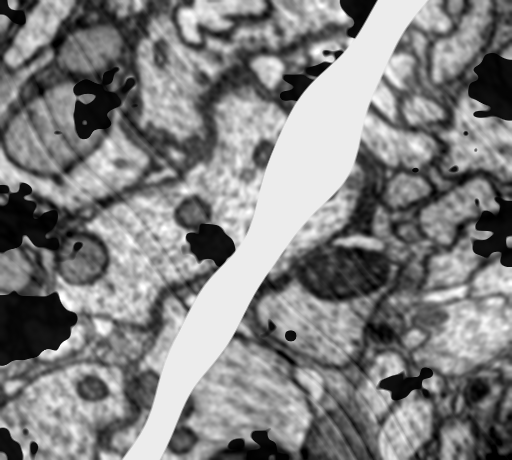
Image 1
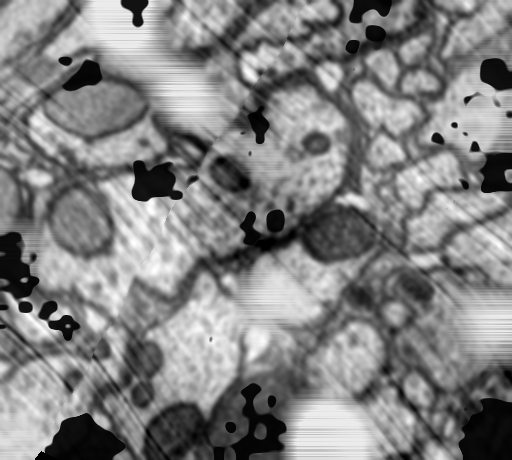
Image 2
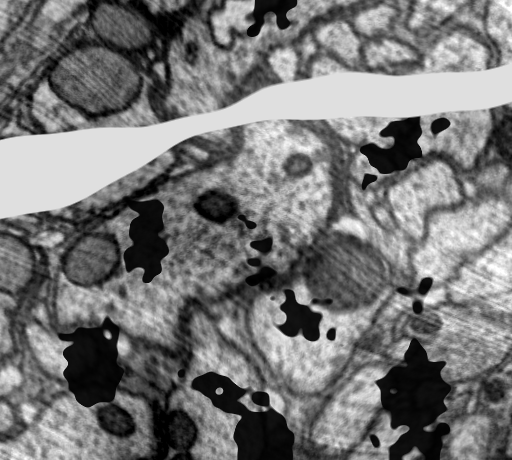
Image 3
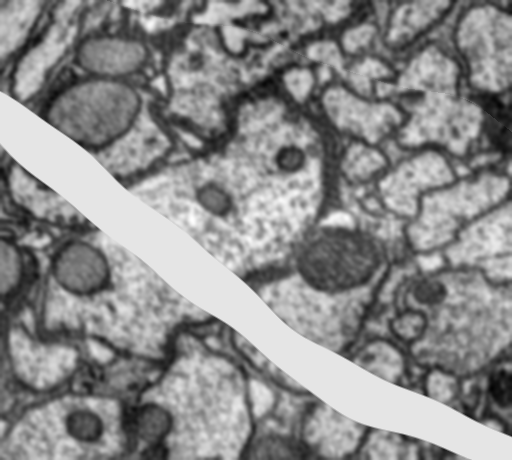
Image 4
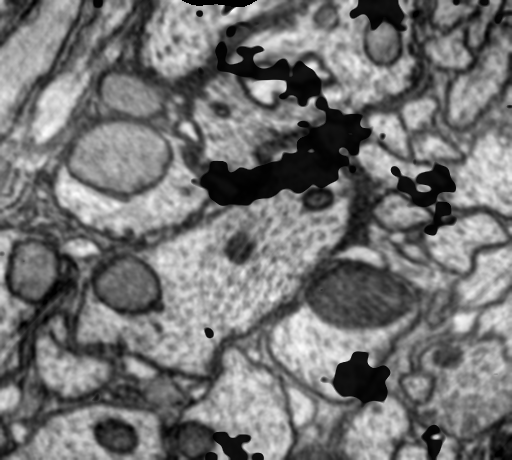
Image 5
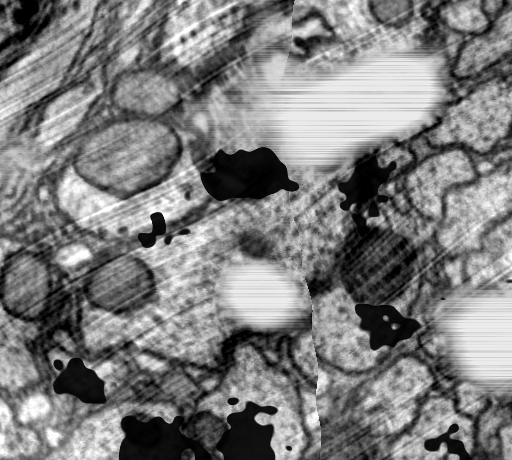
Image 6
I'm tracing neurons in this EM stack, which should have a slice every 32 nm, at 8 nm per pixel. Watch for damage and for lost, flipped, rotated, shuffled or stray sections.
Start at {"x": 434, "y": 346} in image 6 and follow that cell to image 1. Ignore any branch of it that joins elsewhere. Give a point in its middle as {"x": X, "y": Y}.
{"x": 414, "y": 338}

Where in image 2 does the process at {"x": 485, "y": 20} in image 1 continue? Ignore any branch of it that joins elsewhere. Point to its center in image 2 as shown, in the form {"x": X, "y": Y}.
{"x": 467, "y": 33}

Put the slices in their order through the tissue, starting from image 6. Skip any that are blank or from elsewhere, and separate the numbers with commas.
6, 5, 4, 3, 2, 1

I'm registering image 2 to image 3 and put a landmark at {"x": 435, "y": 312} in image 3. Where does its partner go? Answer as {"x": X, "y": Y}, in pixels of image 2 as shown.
{"x": 428, "y": 276}

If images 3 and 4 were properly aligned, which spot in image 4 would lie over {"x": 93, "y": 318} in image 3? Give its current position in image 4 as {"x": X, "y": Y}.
{"x": 80, "y": 325}

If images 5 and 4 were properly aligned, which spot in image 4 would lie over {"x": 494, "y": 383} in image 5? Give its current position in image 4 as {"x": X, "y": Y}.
{"x": 487, "y": 312}

